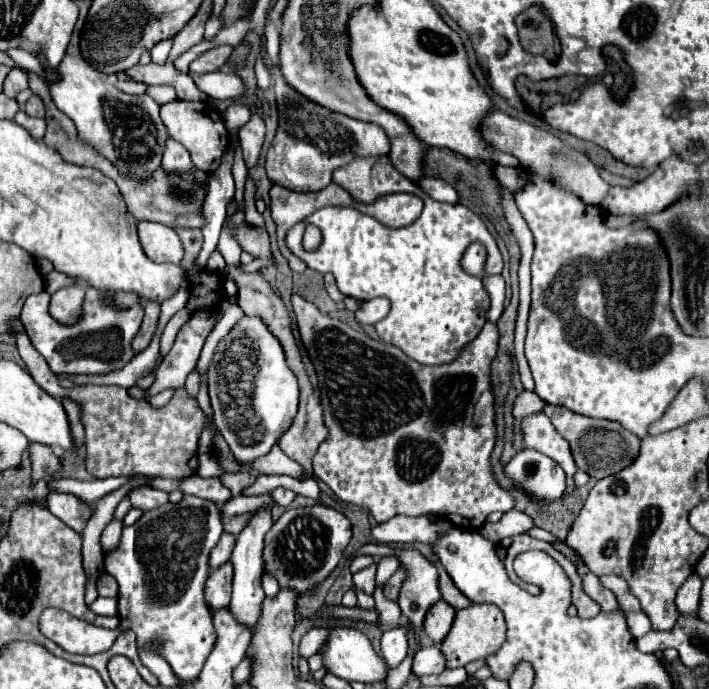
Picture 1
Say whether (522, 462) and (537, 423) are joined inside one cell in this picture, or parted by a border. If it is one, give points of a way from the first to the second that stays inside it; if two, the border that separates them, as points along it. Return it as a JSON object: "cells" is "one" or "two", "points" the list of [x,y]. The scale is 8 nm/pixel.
{"cells":"two","points":[[525,450],[532,449],[539,451],[539,453],[544,453],[561,466],[566,475],[564,496]]}

